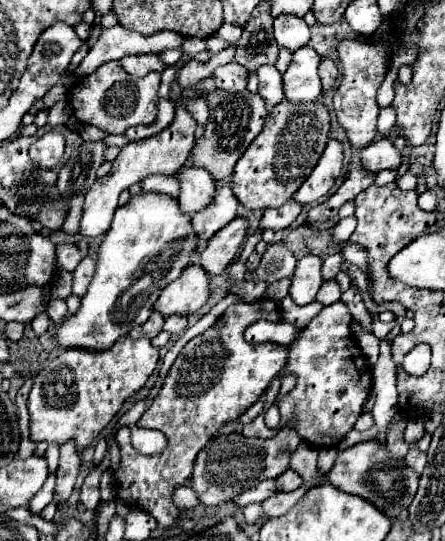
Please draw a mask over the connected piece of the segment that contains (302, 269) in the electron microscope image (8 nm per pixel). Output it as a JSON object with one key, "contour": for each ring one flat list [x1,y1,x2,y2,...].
{"contour":[[305,255,299,259,295,275,291,277,291,297,299,305,307,305,315,301,317,291,323,285,323,275,321,275,323,259,319,255]]}

